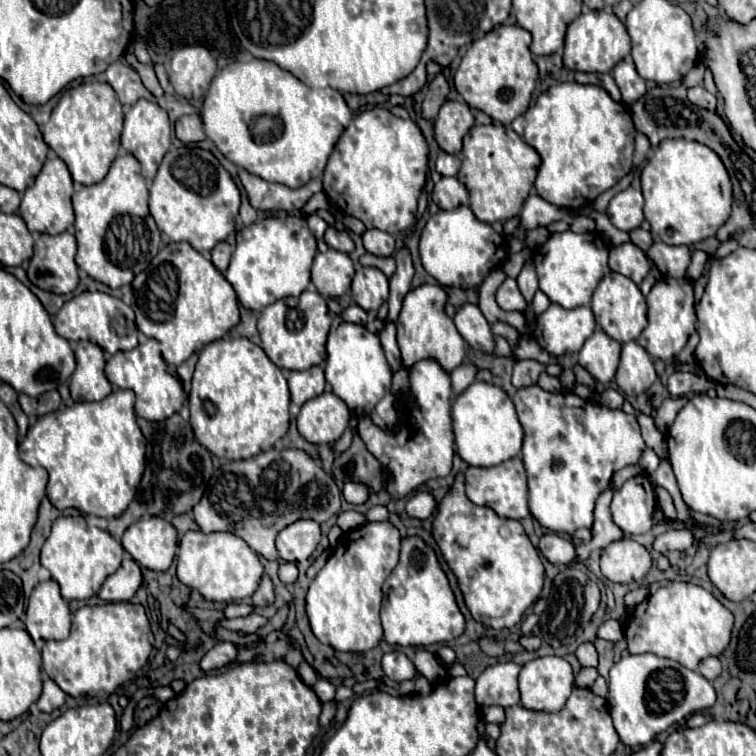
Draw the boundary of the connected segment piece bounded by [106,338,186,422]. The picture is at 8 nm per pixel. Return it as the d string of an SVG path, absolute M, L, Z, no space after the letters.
M152 338L138 344L130 352L114 354L106 362L106 378L110 380L110 384L114 384L118 388L132 390L136 394L136 414L146 420L152 420L152 422L162 422L162 420L170 418L172 414L180 412L182 404L186 400L186 392L182 390L180 380L174 378L172 374L168 374L168 366L160 354L160 342L152 340Z

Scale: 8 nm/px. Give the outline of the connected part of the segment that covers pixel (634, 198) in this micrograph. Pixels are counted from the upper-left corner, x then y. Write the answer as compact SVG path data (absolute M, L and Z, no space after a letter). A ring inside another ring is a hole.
M628 186L626 190L618 192L610 204L608 204L608 218L610 222L624 232L630 232L634 228L638 228L644 220L642 216L642 192L634 186Z

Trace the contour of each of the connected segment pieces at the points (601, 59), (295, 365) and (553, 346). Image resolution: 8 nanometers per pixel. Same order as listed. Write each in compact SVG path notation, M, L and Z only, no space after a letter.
M604 10L580 14L570 26L564 44L564 66L572 72L610 72L620 60L630 54L630 36L624 24Z
M304 292L299 296L296 324L288 322L288 312L290 306L284 300L278 300L260 312L258 332L262 338L262 350L278 368L308 370L312 366L320 366L326 360L326 336L330 330L326 300L318 292Z
M550 304L546 312L536 318L536 340L550 356L564 356L578 352L586 338L594 332L596 322L590 308L560 308Z

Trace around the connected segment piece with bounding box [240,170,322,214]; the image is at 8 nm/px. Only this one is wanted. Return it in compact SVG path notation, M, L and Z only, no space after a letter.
M240 170L242 186L248 194L250 206L264 212L298 212L306 206L306 202L312 198L312 194L322 192L322 180L310 180L304 188L284 188L282 184L268 184L260 180L258 176L252 176L244 170Z

